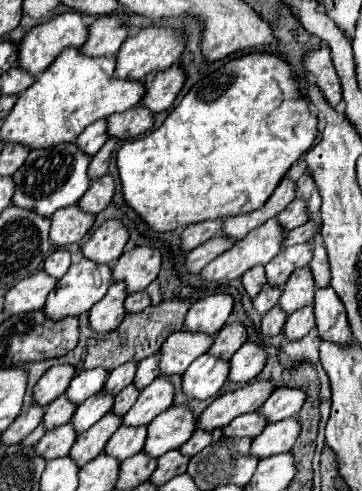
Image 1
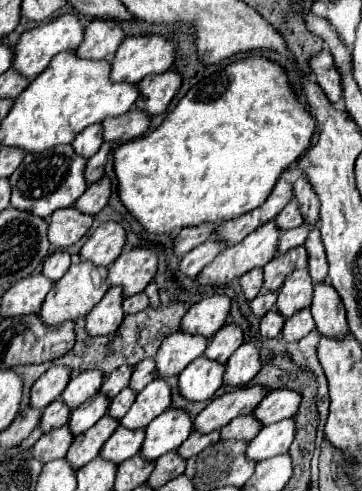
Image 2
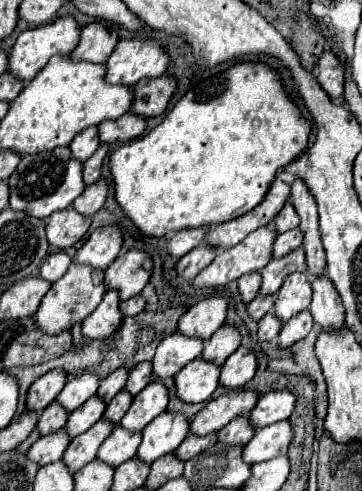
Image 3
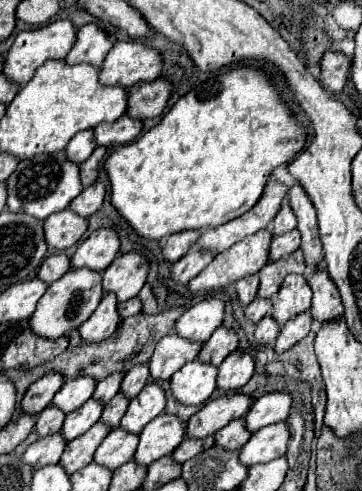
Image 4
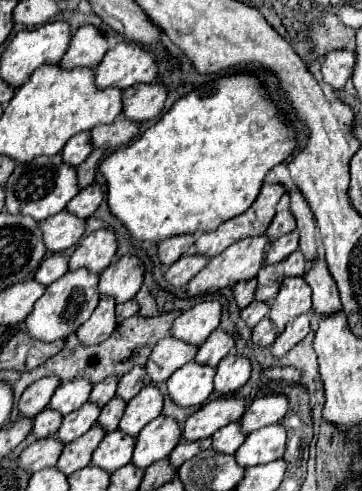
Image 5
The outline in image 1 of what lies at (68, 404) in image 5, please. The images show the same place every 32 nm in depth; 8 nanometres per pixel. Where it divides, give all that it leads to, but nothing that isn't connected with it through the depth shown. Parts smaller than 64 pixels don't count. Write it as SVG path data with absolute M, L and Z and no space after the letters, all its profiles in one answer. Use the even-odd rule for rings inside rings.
M104 368L82 370L82 372L78 372L78 374L72 378L72 382L70 382L70 386L66 388L64 396L68 396L68 400L78 406L78 404L82 404L86 398L90 398L90 396L94 396L96 392L100 392L102 386L104 386L104 382L106 382L106 370L104 370Z

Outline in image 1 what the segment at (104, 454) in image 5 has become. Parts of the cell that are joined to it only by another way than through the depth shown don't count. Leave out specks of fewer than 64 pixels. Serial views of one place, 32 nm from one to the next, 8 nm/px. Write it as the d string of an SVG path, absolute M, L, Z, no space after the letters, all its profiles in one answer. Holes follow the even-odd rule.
M120 426L114 436L108 440L104 452L106 456L116 458L118 462L138 454L144 448L144 440L146 440L146 426L140 428L128 428L128 426Z

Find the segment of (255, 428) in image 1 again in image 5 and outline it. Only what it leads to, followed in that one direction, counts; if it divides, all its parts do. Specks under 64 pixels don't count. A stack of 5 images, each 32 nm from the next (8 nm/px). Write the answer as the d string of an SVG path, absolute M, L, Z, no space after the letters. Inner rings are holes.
M232 422L224 428L220 428L218 432L212 434L212 448L216 448L218 452L228 452L228 454L234 454L238 450L238 446L244 442L244 434L240 436L238 432L238 422Z

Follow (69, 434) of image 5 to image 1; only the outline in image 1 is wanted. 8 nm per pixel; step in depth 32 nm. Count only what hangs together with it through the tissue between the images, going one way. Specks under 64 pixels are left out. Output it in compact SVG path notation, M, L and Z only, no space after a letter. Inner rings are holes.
M100 392L100 394L94 394L90 396L86 402L82 402L74 416L72 416L72 426L76 432L84 432L88 430L90 426L94 426L104 414L110 412L112 408L112 402L114 402L114 396L108 394L108 392Z

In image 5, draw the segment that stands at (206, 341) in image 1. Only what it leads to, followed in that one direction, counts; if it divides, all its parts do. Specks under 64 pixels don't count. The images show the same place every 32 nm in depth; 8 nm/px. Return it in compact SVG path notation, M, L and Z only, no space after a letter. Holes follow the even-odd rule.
M166 336L156 344L156 348L152 348L152 356L148 356L148 364L146 364L148 380L152 384L166 382L172 376L172 372L176 372L186 362L194 360L196 350L198 348L192 344Z

